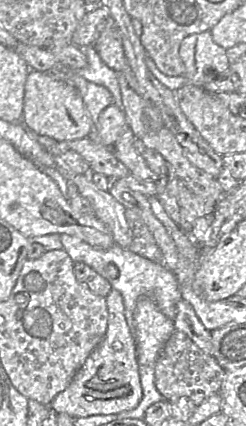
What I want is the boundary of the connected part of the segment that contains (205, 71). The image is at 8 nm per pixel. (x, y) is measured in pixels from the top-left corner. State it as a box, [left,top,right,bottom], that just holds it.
[179,31,230,86]

